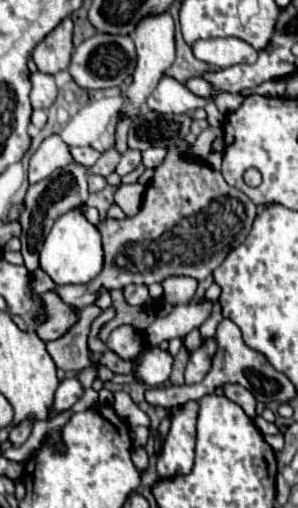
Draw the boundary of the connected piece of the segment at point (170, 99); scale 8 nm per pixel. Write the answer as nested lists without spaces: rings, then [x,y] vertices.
[[[164,75],[156,85],[156,91],[148,97],[146,105],[158,113],[186,113],[196,107],[204,107],[208,99],[196,97],[186,89],[184,83],[176,81],[174,77]]]

